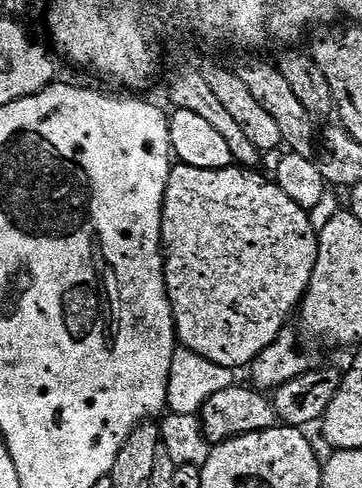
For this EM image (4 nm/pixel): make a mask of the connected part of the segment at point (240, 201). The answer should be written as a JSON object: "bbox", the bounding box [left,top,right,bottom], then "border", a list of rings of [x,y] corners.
{"bbox":[161,162,319,369],"border":[[[180,162],[178,165],[172,166],[163,198],[161,216],[163,224],[163,272],[165,273],[167,296],[171,302],[171,312],[175,322],[176,340],[186,350],[205,357],[211,363],[232,369],[250,368],[255,358],[265,349],[269,349],[269,345],[273,345],[273,341],[277,341],[277,337],[288,326],[287,318],[294,311],[296,314],[297,308],[303,302],[303,295],[311,283],[313,265],[317,265],[317,253],[319,252],[319,236],[313,229],[308,211],[301,205],[297,205],[297,201],[293,201],[285,193],[281,193],[281,189],[276,185],[274,178],[267,176],[266,179],[265,176],[258,175],[259,173],[258,170],[238,165],[221,169],[201,169]]]}

